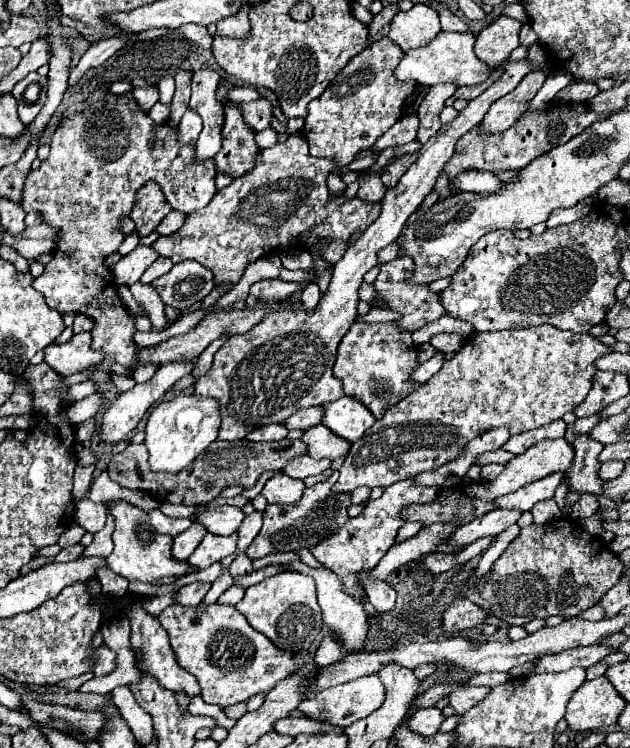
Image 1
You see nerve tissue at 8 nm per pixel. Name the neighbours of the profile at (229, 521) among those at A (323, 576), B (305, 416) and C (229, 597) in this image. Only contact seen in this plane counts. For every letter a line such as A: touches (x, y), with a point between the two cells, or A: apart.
A: apart
B: apart
C: apart

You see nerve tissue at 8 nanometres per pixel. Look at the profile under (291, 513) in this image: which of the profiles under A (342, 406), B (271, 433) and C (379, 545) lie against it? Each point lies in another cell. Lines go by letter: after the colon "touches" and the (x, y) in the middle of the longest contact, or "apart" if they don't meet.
A: apart
B: apart
C: touches (329, 536)

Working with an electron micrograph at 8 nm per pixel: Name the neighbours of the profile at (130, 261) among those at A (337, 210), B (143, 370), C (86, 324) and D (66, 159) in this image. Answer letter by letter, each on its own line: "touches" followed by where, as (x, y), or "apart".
A: touches (155, 250)
B: apart
C: apart
D: touches (112, 276)

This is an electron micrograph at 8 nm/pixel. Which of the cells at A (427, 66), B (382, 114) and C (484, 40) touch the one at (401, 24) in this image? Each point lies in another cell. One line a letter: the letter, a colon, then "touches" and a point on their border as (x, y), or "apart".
A: touches (425, 44)
B: touches (396, 43)
C: apart

